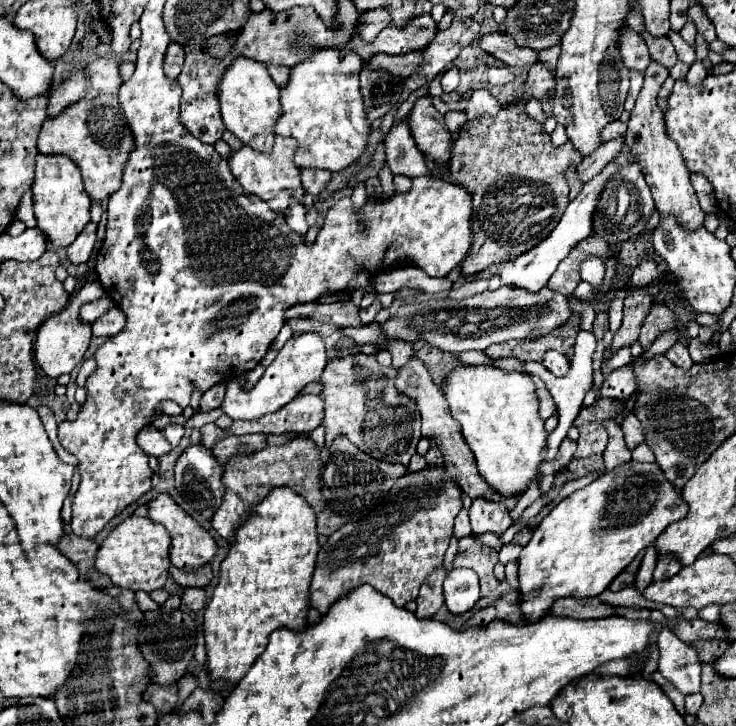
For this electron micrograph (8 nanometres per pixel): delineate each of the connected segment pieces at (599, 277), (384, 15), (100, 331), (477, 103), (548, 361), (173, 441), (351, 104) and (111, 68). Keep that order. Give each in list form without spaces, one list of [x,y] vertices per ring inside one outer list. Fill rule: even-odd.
[[[587,258],[583,264],[581,264],[581,278],[585,282],[589,282],[591,286],[599,288],[603,286],[603,280],[605,280],[605,264],[601,260],[593,260],[593,258]]]
[[[385,8],[369,10],[369,12],[365,12],[365,20],[363,20],[363,26],[359,28],[359,36],[365,42],[371,42],[389,24],[391,24],[391,14]]]
[[[115,306],[115,308],[111,308],[111,310],[107,310],[91,328],[91,332],[93,332],[93,336],[103,336],[103,338],[111,338],[111,336],[115,336],[115,334],[119,334],[121,330],[123,330],[123,326],[125,326],[125,316],[123,316],[123,312]]]
[[[475,90],[473,92],[473,100],[469,100],[469,108],[467,108],[467,118],[475,118],[475,116],[483,116],[483,114],[491,114],[495,116],[501,110],[501,104],[489,94],[489,90]]]
[[[547,352],[547,356],[543,356],[543,366],[555,376],[565,376],[569,372],[569,362],[559,352]]]
[[[169,424],[169,426],[163,430],[163,436],[169,440],[171,446],[177,446],[177,444],[181,442],[183,434],[185,434],[185,428],[183,428],[183,426],[177,426],[177,424]]]
[[[335,48],[313,50],[311,58],[291,70],[289,86],[281,90],[283,114],[275,132],[283,138],[291,136],[299,142],[295,164],[299,168],[321,168],[329,172],[343,172],[353,166],[365,152],[371,124],[363,106],[359,72],[363,60],[355,52],[343,58]]]
[[[97,58],[87,66],[87,70],[91,76],[91,98],[69,106],[57,118],[45,120],[39,134],[39,152],[69,156],[83,174],[87,194],[93,200],[107,200],[121,184],[123,168],[135,142],[131,128],[127,128],[127,120],[123,120],[123,110],[117,100],[119,88],[123,84],[119,76],[119,60]]]

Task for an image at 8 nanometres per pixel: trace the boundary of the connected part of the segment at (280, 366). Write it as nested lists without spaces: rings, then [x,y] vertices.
[[[315,332],[297,334],[281,348],[281,352],[271,362],[271,366],[267,366],[265,374],[261,376],[261,380],[255,384],[253,390],[243,392],[239,386],[239,380],[229,380],[227,382],[227,394],[225,394],[225,400],[221,404],[221,410],[231,420],[257,420],[257,418],[263,418],[265,414],[277,412],[279,408],[289,404],[307,384],[319,380],[325,364],[327,364],[327,356],[325,356],[323,338]]]

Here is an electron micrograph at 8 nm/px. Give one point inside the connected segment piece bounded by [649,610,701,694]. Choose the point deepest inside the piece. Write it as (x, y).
(678, 662)

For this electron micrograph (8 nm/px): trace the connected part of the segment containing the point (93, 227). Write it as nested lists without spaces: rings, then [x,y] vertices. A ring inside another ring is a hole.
[[[89,222],[83,228],[83,232],[77,236],[77,240],[67,248],[67,256],[71,264],[83,264],[89,260],[95,244],[95,232],[97,232],[97,224]]]

